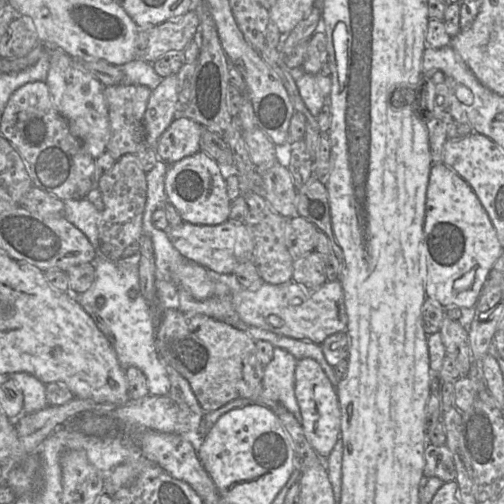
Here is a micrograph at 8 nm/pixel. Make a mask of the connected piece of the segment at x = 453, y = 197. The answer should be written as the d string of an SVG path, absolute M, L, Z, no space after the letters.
M443 163L433 164L430 169L423 245L427 266L426 297L443 307L473 309L503 246L473 189Z

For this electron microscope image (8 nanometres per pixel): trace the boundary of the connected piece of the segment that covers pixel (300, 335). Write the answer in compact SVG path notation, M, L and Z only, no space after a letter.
M293 280L278 285L264 282L256 291L233 289L231 300L242 322L279 335L321 345L330 335L346 331L344 293L339 280L326 281L317 289L308 289Z

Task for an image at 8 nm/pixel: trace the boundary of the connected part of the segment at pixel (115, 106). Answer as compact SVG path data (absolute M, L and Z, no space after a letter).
M121 83L104 88L110 125L106 150L116 161L125 154L136 154L139 145L145 142L146 130L143 119L151 92L150 88L137 84Z

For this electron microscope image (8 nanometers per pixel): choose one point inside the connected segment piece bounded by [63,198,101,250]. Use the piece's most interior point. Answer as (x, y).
(81, 213)

